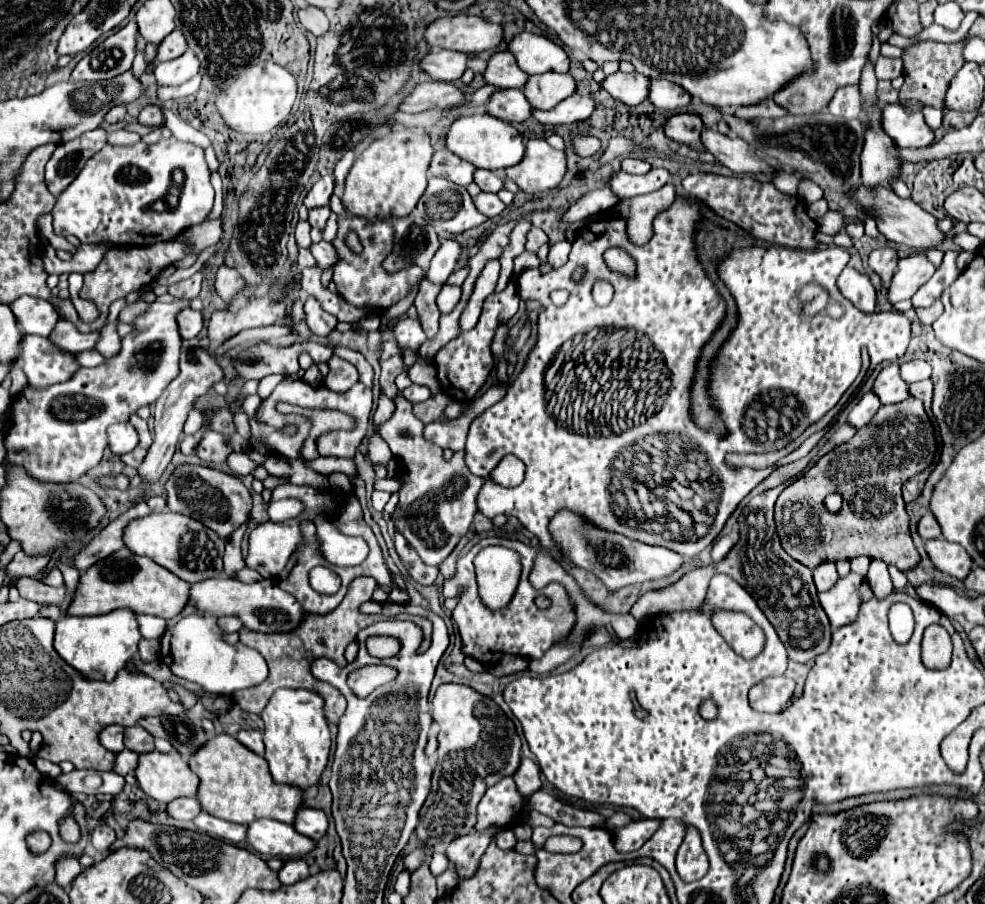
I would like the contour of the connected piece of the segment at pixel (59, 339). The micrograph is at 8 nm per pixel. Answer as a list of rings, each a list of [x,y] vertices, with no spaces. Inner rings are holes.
[[[61,317],[55,325],[55,329],[49,335],[49,341],[53,341],[55,347],[63,349],[63,351],[71,351],[71,353],[79,353],[85,349],[93,349],[95,341],[97,341],[99,333],[79,333],[75,325],[71,325],[71,321],[67,321],[65,317]]]

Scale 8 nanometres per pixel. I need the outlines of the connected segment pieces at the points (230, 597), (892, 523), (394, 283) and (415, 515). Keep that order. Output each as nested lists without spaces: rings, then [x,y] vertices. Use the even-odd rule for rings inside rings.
[[[215,577],[193,583],[189,589],[189,603],[193,609],[201,613],[209,613],[215,617],[235,615],[243,621],[247,629],[261,631],[261,633],[281,633],[291,631],[305,615],[301,603],[293,599],[293,595],[281,591],[273,579],[261,579],[257,583],[241,583],[231,577]]]
[[[909,397],[895,405],[885,405],[885,419],[865,425],[855,437],[823,455],[803,477],[783,489],[775,503],[775,523],[783,549],[809,569],[817,567],[823,561],[853,559],[859,555],[881,559],[887,565],[895,565],[901,571],[907,571],[919,563],[919,553],[909,535],[909,517],[905,511],[905,501],[901,497],[901,485],[927,469],[933,463],[937,451],[937,441],[933,425],[923,409],[923,403],[915,397]],[[829,493],[843,495],[843,507],[837,513],[821,513],[823,499]]]
[[[345,215],[341,219],[337,219],[337,235],[335,239],[331,241],[331,245],[335,247],[337,251],[337,263],[333,267],[333,281],[337,285],[337,293],[357,305],[357,307],[363,307],[365,303],[381,303],[381,307],[391,307],[393,303],[401,301],[411,285],[423,277],[423,269],[417,267],[417,265],[407,265],[395,273],[389,273],[383,269],[383,259],[393,253],[395,249],[395,233],[393,233],[393,227],[391,223],[387,221],[369,221],[365,217],[355,217],[355,215]],[[353,217],[353,219],[351,219]],[[347,231],[355,231],[363,243],[363,253],[361,255],[353,255],[347,247],[345,247],[345,233]]]
[[[397,397],[395,407],[395,415],[379,427],[379,435],[401,461],[401,487],[397,491],[399,503],[393,513],[393,525],[427,565],[439,567],[451,555],[459,539],[469,531],[473,515],[477,513],[475,499],[485,479],[475,477],[465,467],[463,453],[443,461],[441,447],[425,439],[425,425],[409,411],[411,403],[405,397]],[[405,431],[409,437],[403,437]]]

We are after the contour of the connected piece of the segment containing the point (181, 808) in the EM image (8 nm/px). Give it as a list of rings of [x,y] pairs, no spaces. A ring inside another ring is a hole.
[[[177,797],[167,803],[167,815],[181,821],[191,821],[195,815],[201,813],[201,805],[195,797]]]

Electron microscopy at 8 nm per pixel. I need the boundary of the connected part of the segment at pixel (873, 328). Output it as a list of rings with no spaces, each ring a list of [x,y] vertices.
[[[881,311],[869,315],[869,345],[867,351],[873,357],[873,367],[881,361],[897,361],[903,357],[909,345],[911,321],[899,311]]]

